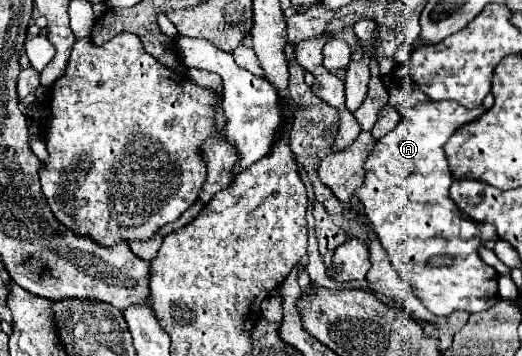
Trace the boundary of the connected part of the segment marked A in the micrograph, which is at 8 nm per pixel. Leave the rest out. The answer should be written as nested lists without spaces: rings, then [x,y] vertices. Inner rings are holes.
[[[443,100],[443,102],[417,104],[411,110],[411,114],[403,116],[387,136],[377,140],[375,148],[369,152],[363,164],[367,172],[365,180],[355,190],[357,200],[363,202],[363,214],[367,216],[369,224],[373,224],[373,232],[379,236],[383,248],[389,254],[391,266],[395,268],[399,278],[411,286],[411,290],[427,306],[427,310],[435,316],[451,316],[451,312],[455,310],[465,310],[473,314],[491,308],[499,300],[499,286],[497,286],[499,274],[495,272],[495,268],[487,266],[477,254],[479,246],[485,246],[490,240],[497,241],[495,230],[493,226],[475,220],[467,222],[461,216],[461,208],[449,198],[449,186],[453,182],[453,176],[447,166],[443,144],[465,122],[469,122],[469,110],[465,116],[465,108],[459,106],[457,102]],[[437,254],[449,256],[451,264],[431,268],[429,260]]]

